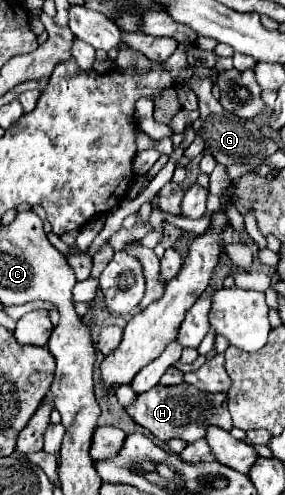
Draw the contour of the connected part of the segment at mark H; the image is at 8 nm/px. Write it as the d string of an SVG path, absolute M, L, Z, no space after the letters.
M155 386L149 392L137 396L137 402L127 408L129 416L143 428L147 428L153 436L167 442L171 438L181 438L185 442L195 442L205 438L209 426L221 426L223 430L231 430L231 414L227 408L227 392L201 392L195 386Z

